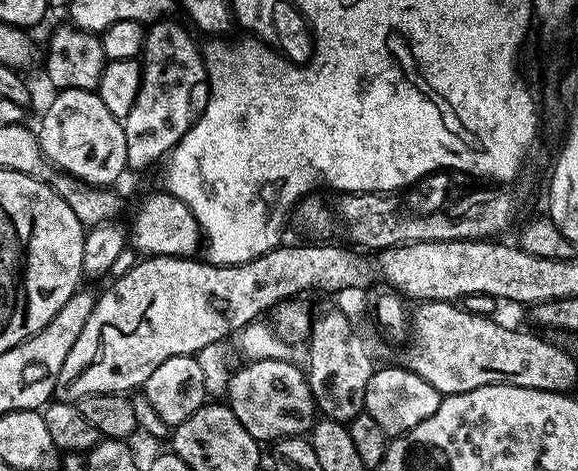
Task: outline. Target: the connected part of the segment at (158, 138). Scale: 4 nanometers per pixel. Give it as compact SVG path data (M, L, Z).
M159 19L147 28L140 54L140 91L136 91L132 111L128 111L122 121L124 143L128 147L126 168L130 171L148 168L160 157L165 158L174 150L176 143L180 143L196 117L194 88L206 81L204 53L194 42L195 34L170 20Z

